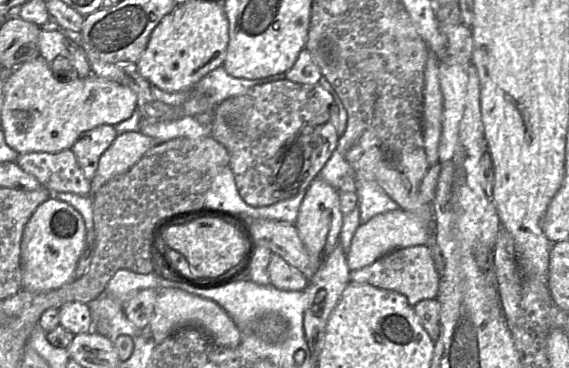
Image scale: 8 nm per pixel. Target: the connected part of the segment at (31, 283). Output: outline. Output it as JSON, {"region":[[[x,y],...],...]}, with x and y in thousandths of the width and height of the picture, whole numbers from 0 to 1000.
{"region":[[[95,533],[70,554],[42,620],[37,649],[39,788],[79,793],[132,758],[134,720],[151,674],[151,617],[142,582]]]}

